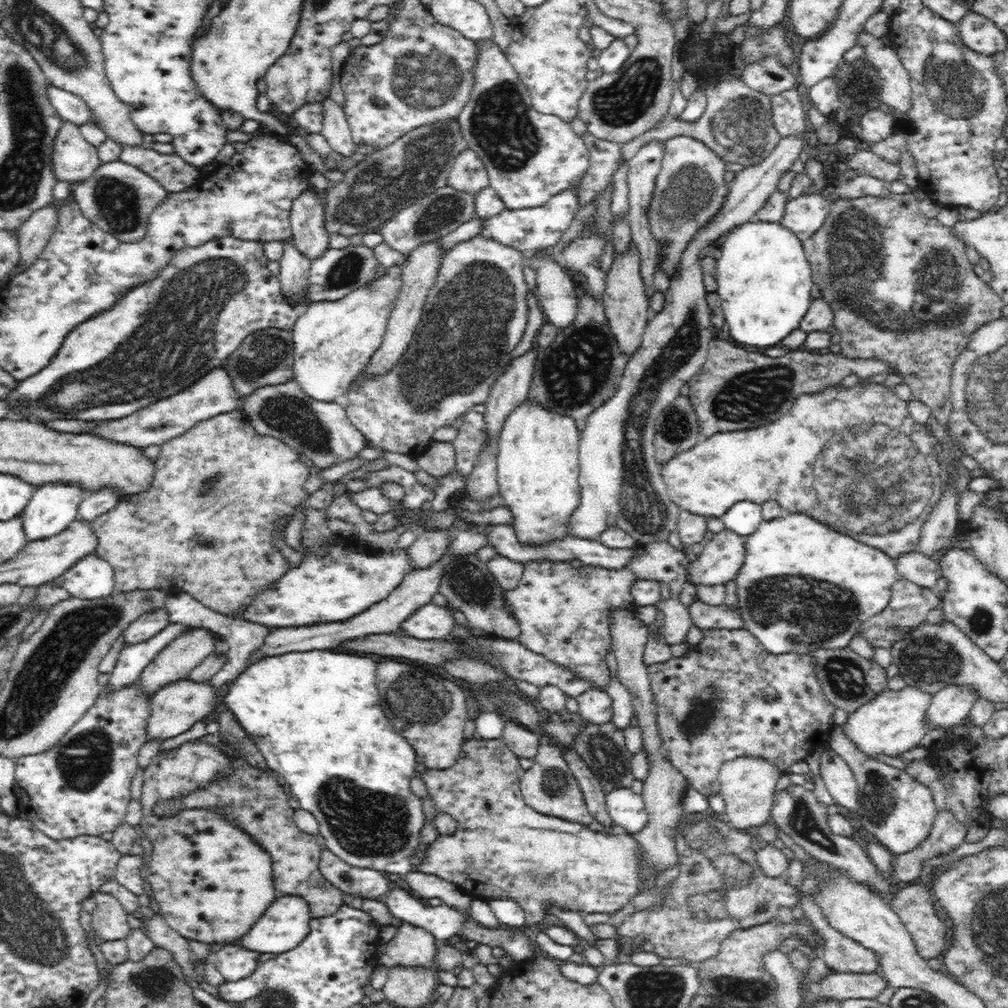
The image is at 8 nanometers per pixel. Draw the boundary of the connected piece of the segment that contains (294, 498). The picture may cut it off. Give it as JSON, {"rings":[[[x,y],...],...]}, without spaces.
{"rings":[[[239,409],[226,411],[209,419],[197,422],[193,427],[180,435],[160,444],[159,456],[155,460],[155,475],[152,484],[142,493],[121,499],[108,513],[102,514],[91,522],[91,529],[97,537],[95,554],[112,565],[115,574],[115,590],[130,592],[138,589],[166,589],[170,592],[182,592],[192,595],[204,606],[222,615],[241,616],[255,598],[264,590],[271,589],[276,581],[289,570],[291,562],[284,557],[282,551],[273,540],[281,534],[277,530],[278,523],[287,524],[304,508],[310,493],[304,488],[307,478],[315,471],[312,464],[298,451],[280,439],[273,436],[261,435],[244,419]]]}

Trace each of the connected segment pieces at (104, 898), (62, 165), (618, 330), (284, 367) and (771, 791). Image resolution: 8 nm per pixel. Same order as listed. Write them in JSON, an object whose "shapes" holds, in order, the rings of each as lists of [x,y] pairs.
{"shapes":[[[[102,891],[96,893],[94,898],[96,908],[91,914],[93,931],[104,941],[125,938],[131,929],[119,900],[113,894]]],[[[68,120],[56,132],[51,157],[56,182],[82,181],[102,164],[97,147],[86,141],[79,125]]],[[[632,245],[632,250],[628,250],[624,256],[617,254],[614,257],[614,264],[606,278],[605,289],[601,294],[604,313],[608,320],[608,329],[618,343],[620,353],[628,355],[630,358],[641,345],[641,340],[645,331],[645,326],[651,317],[649,310],[649,298],[644,293],[644,279],[641,272],[641,258],[639,250]]],[[[267,328],[249,334],[241,345],[222,364],[237,393],[244,397],[252,394],[256,388],[288,383],[294,378],[293,338],[291,331],[279,328]]],[[[744,757],[726,762],[719,772],[719,794],[725,801],[728,824],[741,831],[751,831],[770,822],[776,785],[782,776],[783,773],[766,759]]]]}

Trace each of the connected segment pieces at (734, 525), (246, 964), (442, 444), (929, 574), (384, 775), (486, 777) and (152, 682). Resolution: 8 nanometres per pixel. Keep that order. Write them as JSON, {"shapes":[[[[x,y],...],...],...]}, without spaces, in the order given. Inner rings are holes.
{"shapes":[[[[740,501],[732,505],[722,516],[726,529],[747,537],[763,522],[761,506],[750,501]]],[[[225,944],[212,954],[212,961],[225,981],[236,982],[248,978],[260,964],[260,952],[249,950],[245,946]]],[[[436,440],[428,445],[420,456],[417,463],[419,468],[435,477],[446,476],[455,467],[456,462],[455,448],[449,440]]],[[[920,551],[896,557],[895,565],[904,579],[925,589],[935,590],[936,581],[942,576],[937,557],[922,555]]],[[[330,650],[288,651],[286,654],[270,656],[270,658],[255,658],[246,667],[246,670],[233,680],[229,686],[229,692],[224,698],[228,710],[231,710],[238,723],[246,730],[251,739],[256,741],[256,747],[265,759],[270,772],[277,776],[289,795],[298,799],[300,809],[307,810],[318,821],[319,838],[322,845],[332,853],[333,858],[342,860],[350,867],[367,868],[381,873],[394,872],[404,876],[412,872],[417,853],[425,846],[422,842],[421,830],[425,823],[422,798],[410,792],[410,780],[418,776],[416,771],[417,757],[412,746],[398,734],[390,732],[394,730],[388,718],[384,716],[384,710],[380,706],[380,692],[376,688],[376,662],[364,656],[352,656],[352,654],[340,654]]],[[[502,738],[498,739],[482,739],[482,740],[470,740],[463,744],[461,749],[461,756],[456,760],[454,766],[448,767],[444,770],[428,769],[422,773],[422,780],[426,782],[428,786],[428,794],[432,797],[432,800],[436,803],[436,808],[439,812],[444,814],[450,814],[450,816],[456,816],[456,822],[458,822],[458,830],[454,836],[440,836],[438,835],[433,841],[428,844],[430,848],[426,848],[426,856],[422,860],[422,864],[418,866],[420,871],[426,874],[433,874],[444,880],[450,880],[456,886],[460,886],[462,890],[466,890],[468,894],[474,894],[474,896],[480,896],[480,898],[486,898],[486,900],[496,900],[496,898],[504,898],[509,896],[513,898],[522,907],[525,913],[525,921],[528,924],[538,924],[544,920],[544,912],[546,908],[550,908],[551,904],[556,904],[564,910],[578,910],[578,912],[604,912],[612,914],[624,908],[627,904],[630,904],[630,900],[634,896],[648,892],[652,888],[655,888],[658,876],[662,870],[649,867],[646,869],[646,865],[642,863],[642,849],[639,847],[639,842],[625,832],[597,832],[589,829],[587,825],[583,825],[577,822],[568,821],[568,819],[561,819],[552,815],[545,815],[536,812],[532,807],[525,803],[525,800],[521,796],[520,782],[525,774],[525,770],[519,763],[519,758],[516,757],[508,748],[507,743]]],[[[188,627],[180,634],[175,641],[170,642],[168,646],[161,650],[152,662],[138,676],[141,688],[149,690],[149,696],[162,688],[164,684],[189,678],[189,674],[198,666],[210,653],[214,653],[215,635],[207,628],[203,627]]]]}

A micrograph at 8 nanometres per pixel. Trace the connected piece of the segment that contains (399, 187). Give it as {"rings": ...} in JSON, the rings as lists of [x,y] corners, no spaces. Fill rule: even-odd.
{"rings":[[[446,120],[445,124],[436,122],[436,124],[415,128],[383,149],[367,154],[362,161],[346,172],[346,178],[342,184],[334,184],[334,188],[326,192],[326,198],[322,198],[324,210],[326,210],[328,234],[338,233],[350,238],[356,234],[364,235],[376,231],[378,226],[382,226],[400,210],[416,204],[421,198],[446,186],[446,178],[452,168],[454,157],[466,149],[468,145],[460,134],[458,120]]]}

